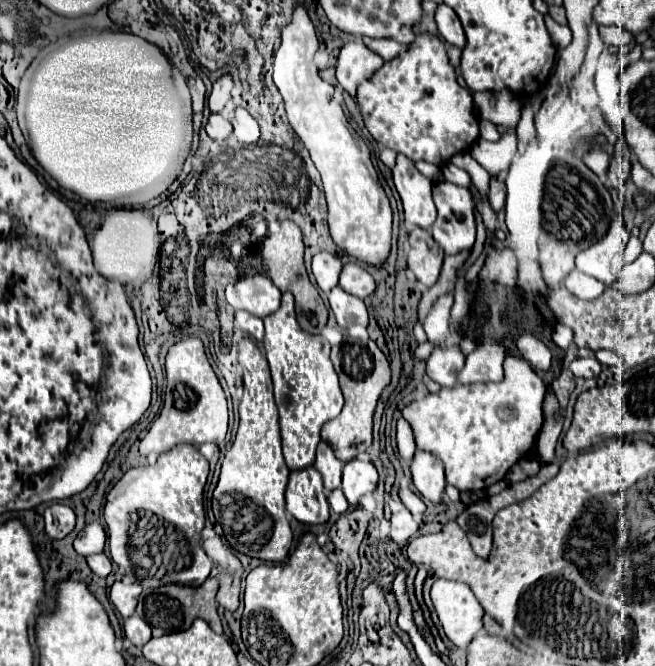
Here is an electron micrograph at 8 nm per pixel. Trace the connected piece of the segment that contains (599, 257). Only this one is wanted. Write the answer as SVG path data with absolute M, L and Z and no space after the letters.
M619 196L615 200L615 204L617 204L617 216L613 218L607 234L575 256L575 268L577 270L605 282L607 286L613 286L613 282L619 280L621 270L625 266L623 250L629 242L629 232L625 228L623 216L621 216L625 202Z

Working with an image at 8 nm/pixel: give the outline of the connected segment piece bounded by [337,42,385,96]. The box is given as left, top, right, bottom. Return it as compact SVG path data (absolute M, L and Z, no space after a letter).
M347 42L337 60L337 80L351 96L355 96L357 82L361 82L361 78L369 78L373 70L379 70L381 62L385 60L381 60L381 56L369 50L363 42Z

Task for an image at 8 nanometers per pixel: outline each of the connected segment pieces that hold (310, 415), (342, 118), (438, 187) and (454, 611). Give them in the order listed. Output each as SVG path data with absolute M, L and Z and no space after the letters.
M285 292L281 308L263 318L265 322L265 354L271 366L275 402L279 408L283 456L289 470L307 468L315 462L315 448L319 444L321 426L335 418L343 408L343 394L339 390L337 372L329 360L331 344L323 336L307 334L295 320L293 294Z
M297 6L291 24L283 28L283 42L275 54L273 82L285 100L291 128L309 150L309 156L321 174L329 210L329 232L335 246L367 266L381 268L391 252L393 212L389 198L379 181L367 144L351 128L341 104L335 102L333 86L319 76L313 62L317 46L317 34L307 10Z
M451 182L433 184L433 202L437 206L437 220L431 226L431 236L445 250L445 254L459 254L475 244L475 196L471 188L455 186Z
M439 578L431 588L431 600L447 638L455 646L467 648L473 636L483 628L485 614L471 588L461 582Z

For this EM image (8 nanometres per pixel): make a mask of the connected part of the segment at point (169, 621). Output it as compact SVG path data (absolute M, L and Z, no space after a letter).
M207 578L205 584L201 586L181 586L181 584L165 584L151 594L145 596L145 620L153 628L153 636L157 634L169 634L169 632L181 632L191 626L195 618L203 618L209 622L209 626L217 632L223 634L221 620L217 614L217 604L215 604L215 594L219 590L217 578Z

